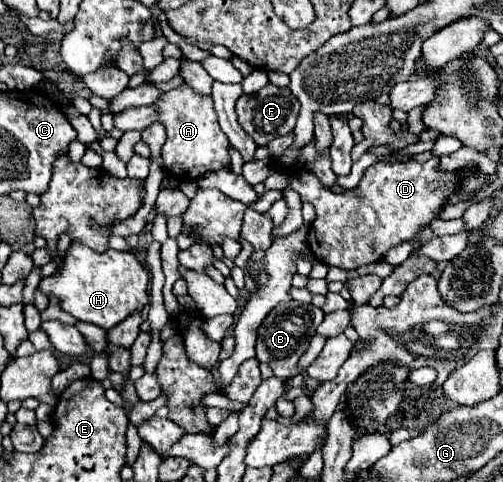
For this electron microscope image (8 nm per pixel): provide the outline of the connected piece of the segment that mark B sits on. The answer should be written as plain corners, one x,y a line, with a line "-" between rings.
282,302
278,304
262,322
262,326
258,328
258,342
256,342
256,358
260,362
270,364
272,372
278,374
278,378
288,378
294,374
302,374
296,366
298,366
298,358
306,352
312,336
316,334
318,324
322,322
324,312
322,308
314,306
314,304
304,304
304,302

